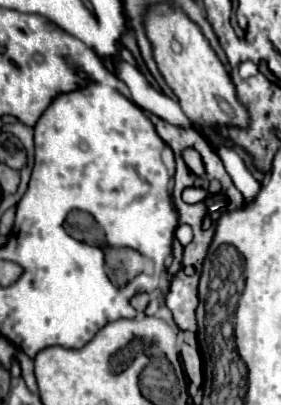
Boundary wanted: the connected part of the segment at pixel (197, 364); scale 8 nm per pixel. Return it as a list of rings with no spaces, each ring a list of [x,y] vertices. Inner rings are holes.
[[[182,344],[182,364],[184,364],[184,372],[188,380],[194,386],[200,386],[202,384],[202,360],[200,360],[198,350],[188,344]]]

